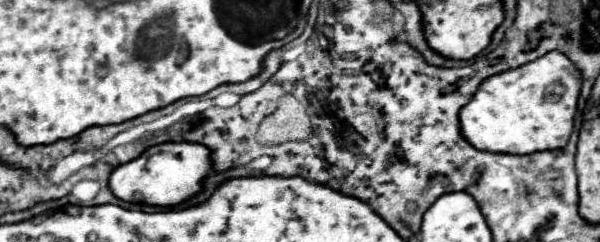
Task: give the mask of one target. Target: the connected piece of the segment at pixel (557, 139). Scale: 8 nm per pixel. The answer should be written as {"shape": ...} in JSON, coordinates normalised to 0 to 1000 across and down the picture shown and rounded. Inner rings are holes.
{"shape":[[[917,215],[877,273],[863,273],[857,289],[843,289],[837,306],[823,306],[810,322],[793,388],[783,405],[777,438],[767,446],[767,554],[783,587],[793,620],[803,628],[833,628],[833,636],[887,636],[897,620],[930,620],[940,612],[953,529],[960,471],[960,413],[967,388],[967,298],[960,273],[937,223]]]}

